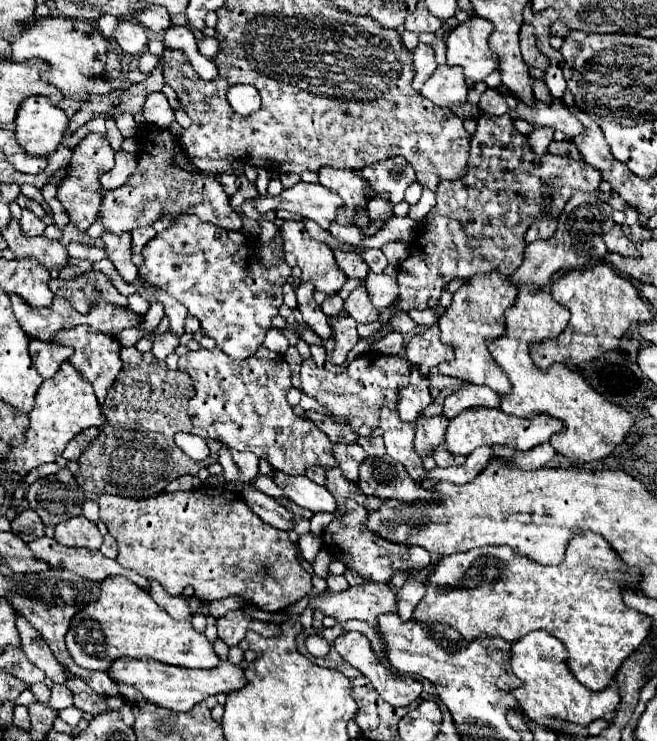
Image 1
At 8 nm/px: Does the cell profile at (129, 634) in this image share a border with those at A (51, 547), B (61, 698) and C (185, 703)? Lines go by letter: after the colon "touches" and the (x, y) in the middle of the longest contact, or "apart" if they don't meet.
A: touches (135, 583)
B: apart
C: touches (161, 661)

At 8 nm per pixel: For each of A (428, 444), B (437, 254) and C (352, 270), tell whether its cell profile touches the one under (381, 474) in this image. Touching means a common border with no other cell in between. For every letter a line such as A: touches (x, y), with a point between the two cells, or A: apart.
A: apart
B: apart
C: apart

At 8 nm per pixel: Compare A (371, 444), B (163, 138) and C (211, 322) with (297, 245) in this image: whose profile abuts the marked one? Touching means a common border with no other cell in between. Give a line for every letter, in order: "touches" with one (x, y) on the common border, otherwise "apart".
A: apart
B: apart
C: touches (280, 243)

